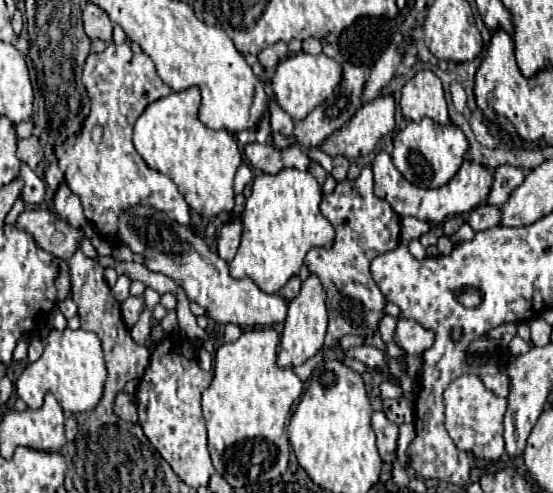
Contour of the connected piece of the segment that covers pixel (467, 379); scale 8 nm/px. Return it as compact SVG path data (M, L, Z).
M465 373L449 383L443 391L443 401L445 429L455 447L473 453L473 457L481 461L497 461L503 455L503 417L507 411L507 399L489 391L479 375Z

